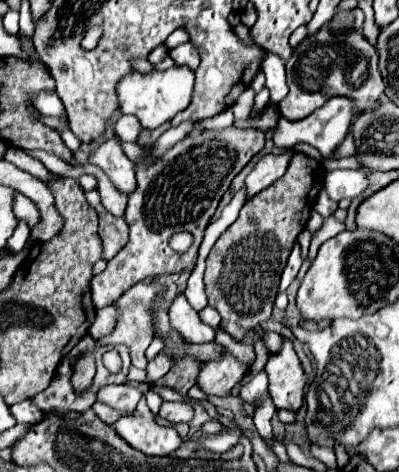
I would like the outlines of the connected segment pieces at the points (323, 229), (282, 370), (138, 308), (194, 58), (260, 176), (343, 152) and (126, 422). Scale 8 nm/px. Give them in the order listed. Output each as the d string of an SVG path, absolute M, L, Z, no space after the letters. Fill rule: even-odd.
M324 218L322 226L318 228L318 232L314 232L314 234L312 234L308 262L312 264L312 260L314 260L314 258L316 258L316 254L318 254L318 248L320 248L326 240L334 238L336 234L340 234L342 230L344 230L344 222L340 222L340 220L336 220L336 218Z
M284 340L284 348L280 350L280 354L270 354L266 362L266 374L274 406L278 410L298 412L304 402L306 374L290 340Z
M142 280L138 284L134 284L130 290L126 290L114 304L120 312L120 316L116 318L116 328L114 332L110 332L108 336L104 338L98 338L96 340L96 346L102 348L102 346L114 346L114 344L126 344L130 348L130 356L132 356L132 364L140 370L146 370L146 348L150 346L152 338L154 338L154 322L152 322L152 306L156 300L160 300L164 294L164 286L152 282L152 280Z
M190 42L176 46L176 48L174 48L174 50L170 50L168 54L170 54L170 58L174 60L174 64L176 64L176 66L188 66L188 68L196 70L196 68L198 68L198 64L200 64L198 50L196 50Z
M284 152L280 156L272 156L272 154L264 156L246 178L246 200L254 198L258 192L268 188L270 182L276 182L286 172L290 156L292 156L290 152Z
M348 130L346 144L340 144L340 146L336 148L336 154L332 154L332 158L348 158L348 156L356 156L356 154L358 154L358 148L356 148L354 136L352 136L352 132Z
M144 398L138 404L136 414L120 418L114 424L114 430L124 440L128 440L128 444L132 448L136 448L148 456L172 454L182 444L182 438L176 434L176 430L158 426L154 422L154 414L148 410Z

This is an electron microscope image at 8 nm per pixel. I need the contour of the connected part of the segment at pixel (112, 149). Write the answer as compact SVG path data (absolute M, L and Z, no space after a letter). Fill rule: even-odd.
M110 138L108 142L92 150L88 162L98 166L122 194L130 194L136 188L134 164L122 152L118 138Z

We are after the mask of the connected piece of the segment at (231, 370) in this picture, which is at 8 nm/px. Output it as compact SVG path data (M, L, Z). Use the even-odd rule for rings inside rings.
M222 352L220 360L202 362L196 386L212 396L230 396L232 388L248 374L248 366L238 362L230 352Z

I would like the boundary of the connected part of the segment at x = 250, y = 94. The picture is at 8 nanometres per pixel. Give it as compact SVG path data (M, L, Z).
M248 87L232 105L231 110L234 114L235 120L248 119L252 106L254 104L255 92Z

